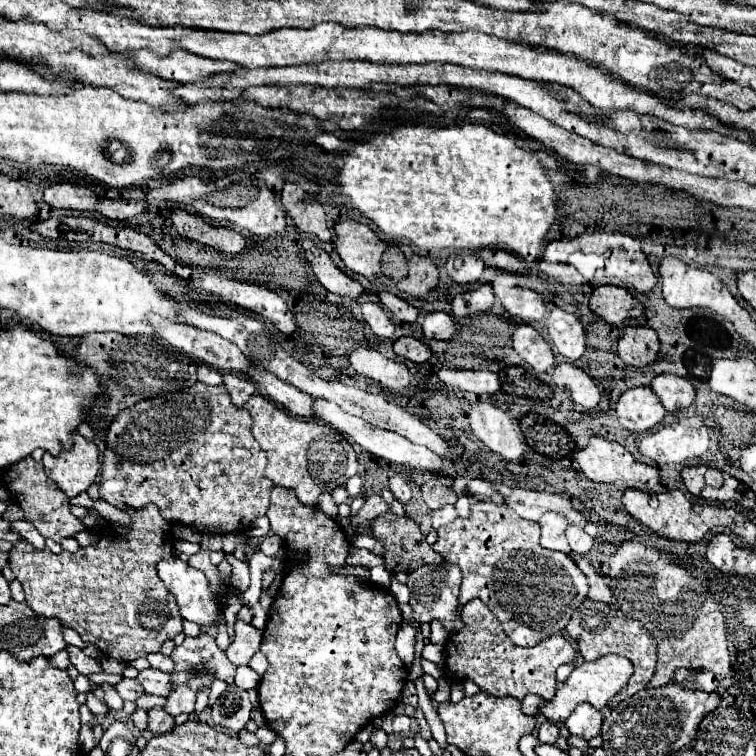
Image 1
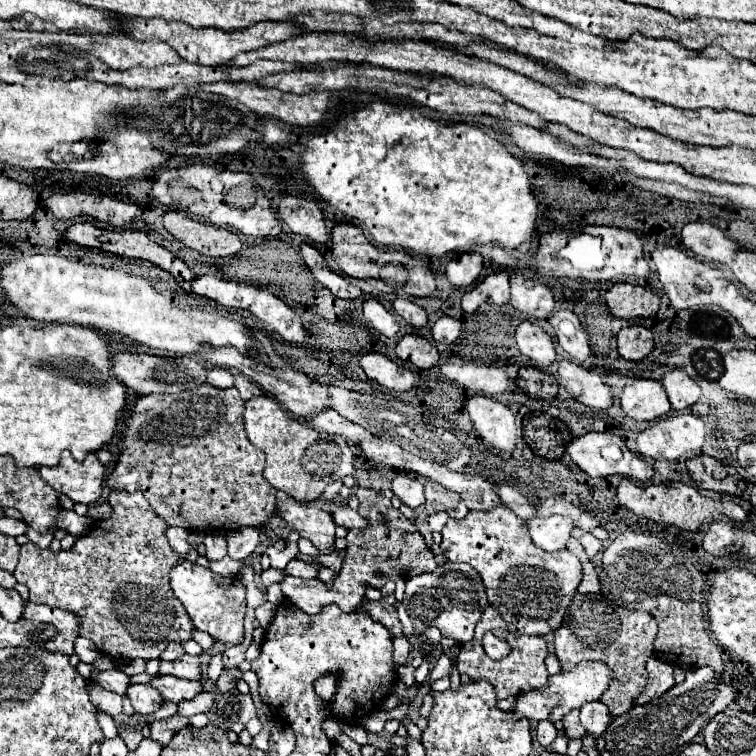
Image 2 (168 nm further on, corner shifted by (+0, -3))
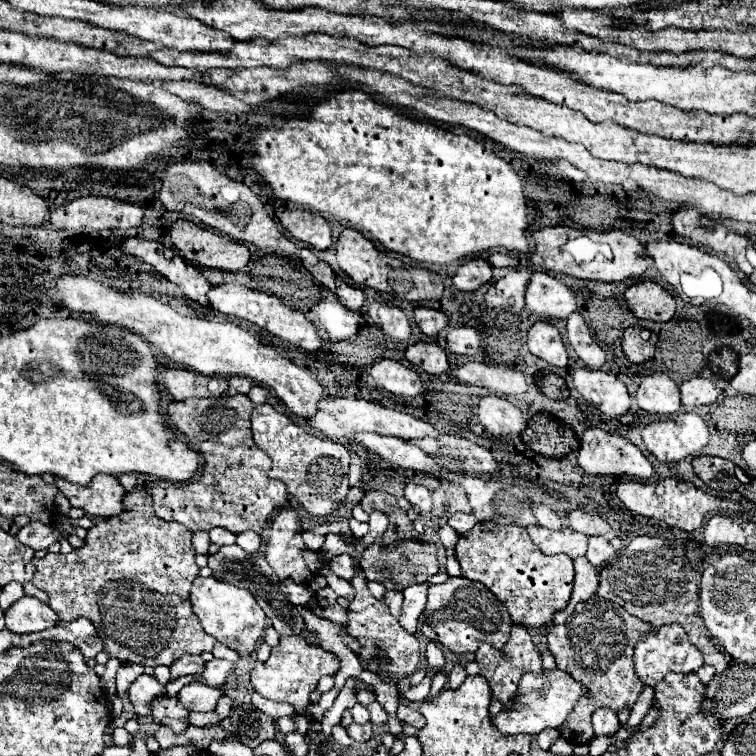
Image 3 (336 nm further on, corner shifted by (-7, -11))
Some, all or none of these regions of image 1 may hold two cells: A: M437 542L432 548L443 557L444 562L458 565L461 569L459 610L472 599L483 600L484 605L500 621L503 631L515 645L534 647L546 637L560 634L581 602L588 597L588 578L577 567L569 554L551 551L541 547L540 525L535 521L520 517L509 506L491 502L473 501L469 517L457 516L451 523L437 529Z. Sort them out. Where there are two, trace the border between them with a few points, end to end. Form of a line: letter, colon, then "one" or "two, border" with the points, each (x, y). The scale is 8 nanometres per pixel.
A: one

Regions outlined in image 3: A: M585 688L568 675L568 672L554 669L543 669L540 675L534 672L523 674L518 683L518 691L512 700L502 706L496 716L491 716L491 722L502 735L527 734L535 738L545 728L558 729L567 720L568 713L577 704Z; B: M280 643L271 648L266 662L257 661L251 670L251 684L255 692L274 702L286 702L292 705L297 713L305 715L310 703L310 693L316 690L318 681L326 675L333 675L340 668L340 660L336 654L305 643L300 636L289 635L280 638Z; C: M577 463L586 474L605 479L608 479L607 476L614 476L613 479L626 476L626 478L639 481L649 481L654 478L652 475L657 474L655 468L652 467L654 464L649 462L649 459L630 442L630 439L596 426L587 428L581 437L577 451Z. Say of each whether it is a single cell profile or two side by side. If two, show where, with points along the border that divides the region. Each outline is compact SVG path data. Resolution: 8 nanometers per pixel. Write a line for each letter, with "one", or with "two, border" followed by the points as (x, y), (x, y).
A: one
B: one
C: one

